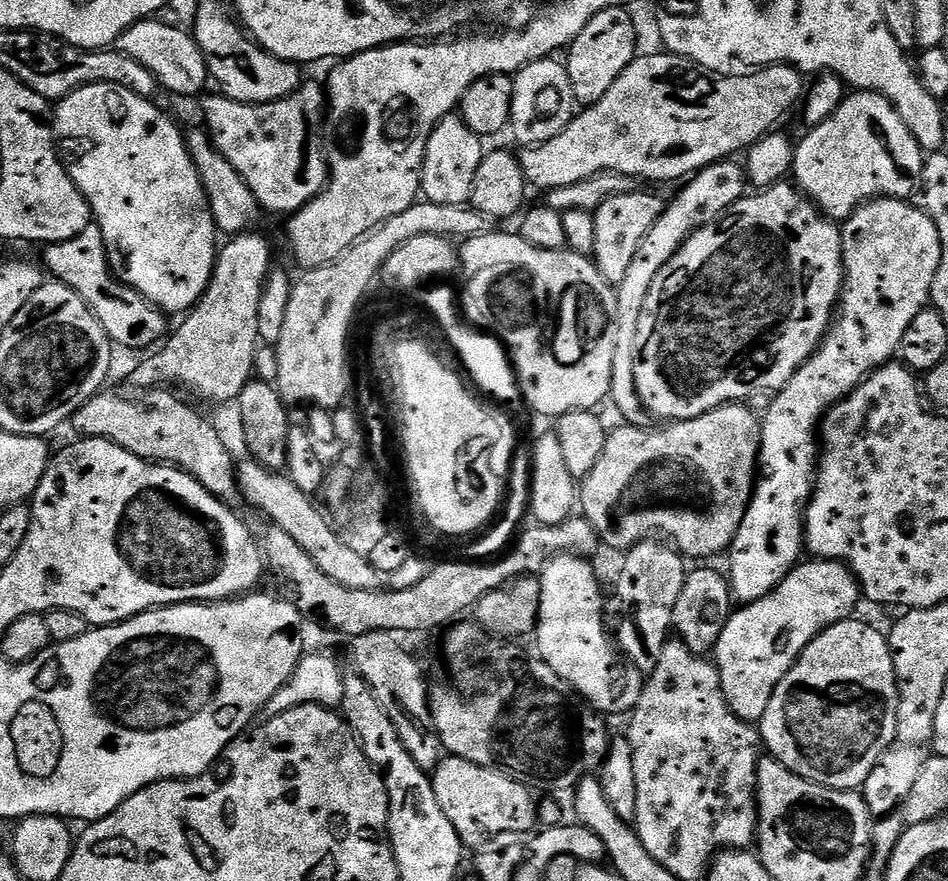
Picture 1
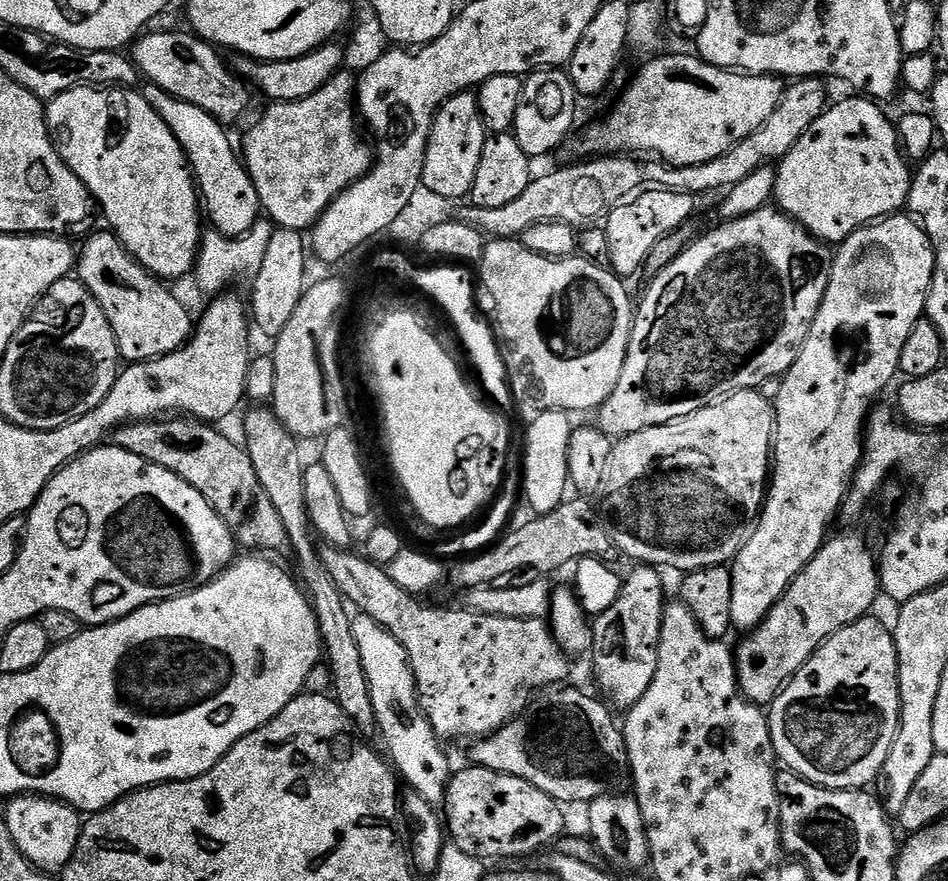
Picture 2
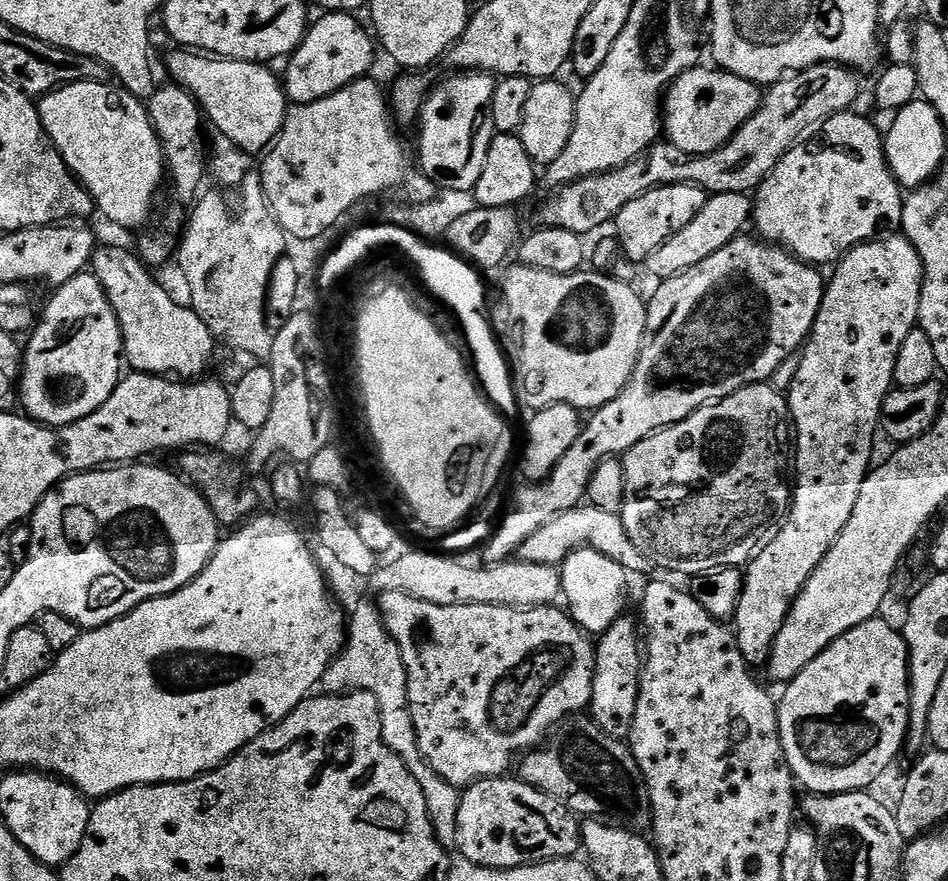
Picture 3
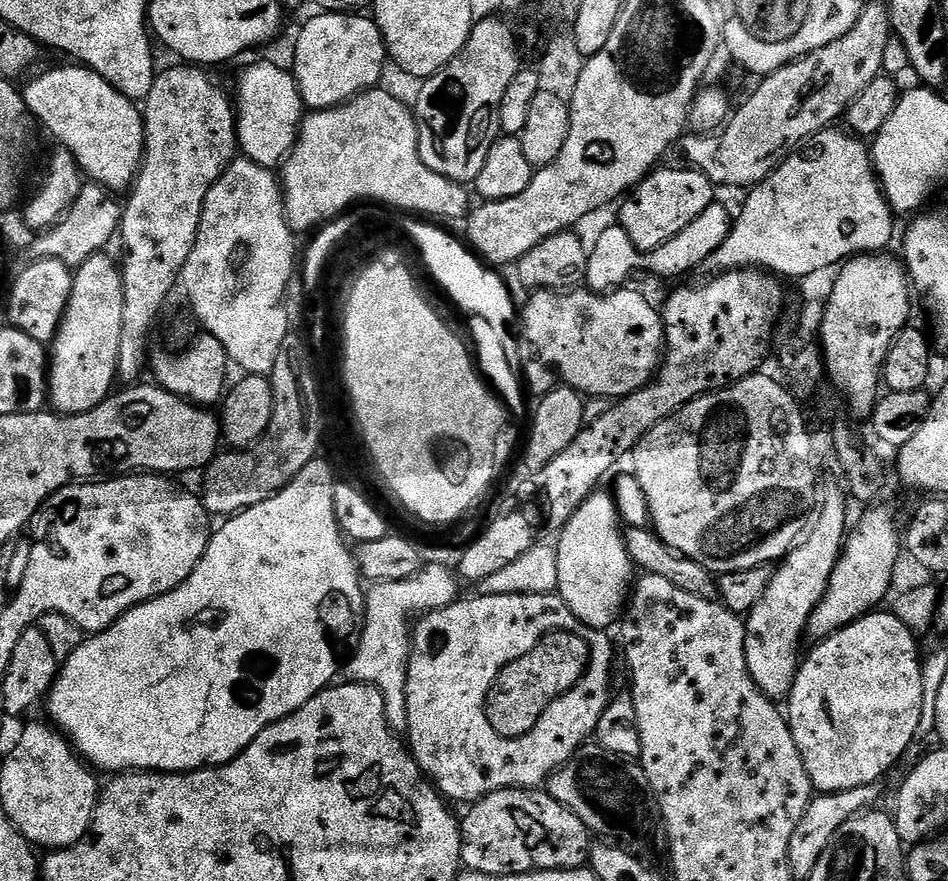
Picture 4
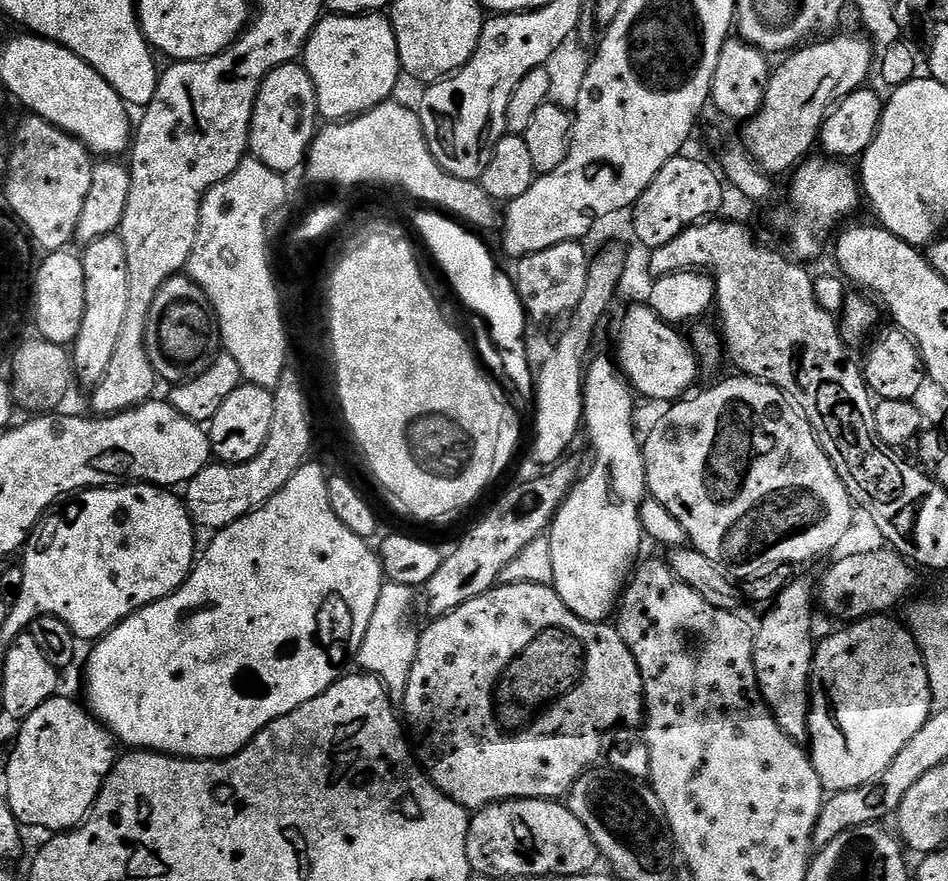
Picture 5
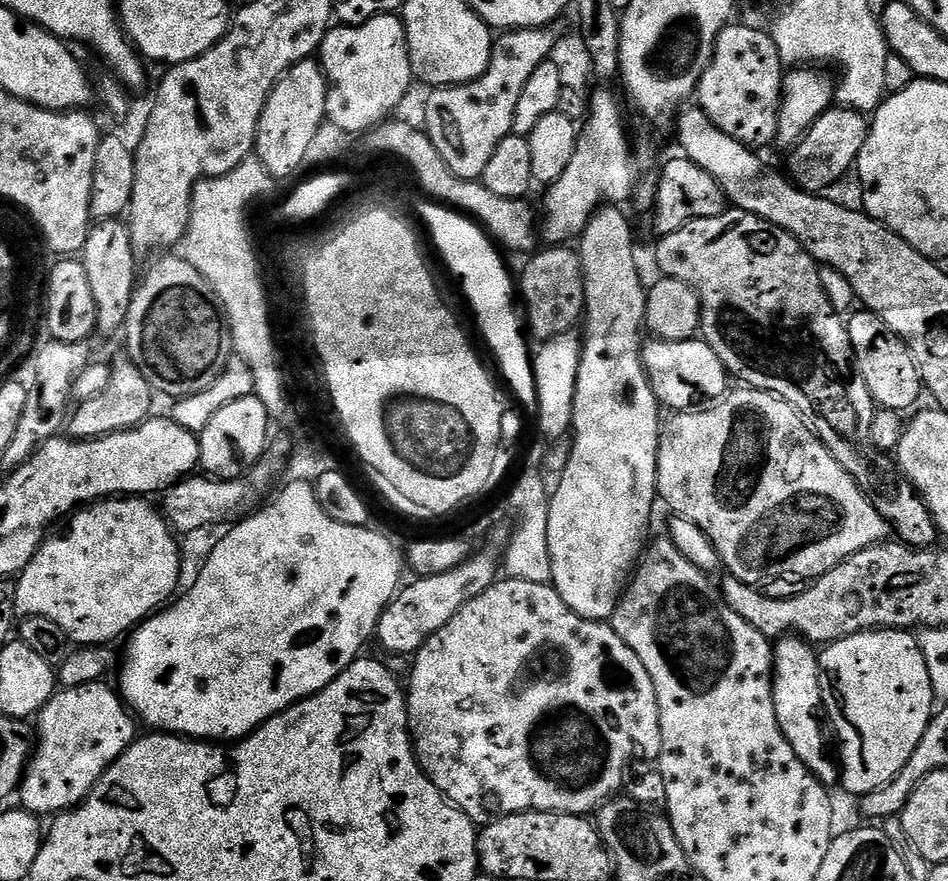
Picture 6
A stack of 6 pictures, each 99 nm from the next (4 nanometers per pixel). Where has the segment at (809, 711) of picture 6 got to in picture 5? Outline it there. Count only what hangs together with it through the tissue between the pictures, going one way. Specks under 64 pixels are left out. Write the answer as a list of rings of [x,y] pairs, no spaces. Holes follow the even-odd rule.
[[[793,579],[784,587],[781,592],[777,593],[776,599],[771,601],[768,613],[760,620],[760,625],[755,625],[752,645],[754,646],[754,670],[756,671],[756,681],[760,684],[760,697],[764,699],[772,716],[778,722],[778,726],[789,736],[791,740],[804,742],[808,739],[808,710],[810,707],[810,677],[812,675],[812,653],[814,651],[814,639],[812,640],[812,604],[814,608],[814,588],[804,580]]]

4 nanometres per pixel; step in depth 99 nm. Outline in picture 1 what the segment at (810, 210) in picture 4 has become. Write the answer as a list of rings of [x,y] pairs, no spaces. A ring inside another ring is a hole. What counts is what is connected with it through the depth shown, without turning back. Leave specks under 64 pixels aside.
[[[853,91],[826,122],[807,131],[795,145],[791,175],[796,187],[829,220],[845,221],[869,200],[908,200],[919,189],[926,153],[882,94]]]

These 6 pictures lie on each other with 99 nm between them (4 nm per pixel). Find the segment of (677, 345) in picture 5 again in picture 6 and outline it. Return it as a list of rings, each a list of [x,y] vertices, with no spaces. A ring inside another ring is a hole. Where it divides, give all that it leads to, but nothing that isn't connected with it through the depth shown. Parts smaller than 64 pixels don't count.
[[[652,338],[643,345],[644,369],[656,399],[665,409],[672,408],[673,413],[687,412],[695,400],[705,396],[705,401],[715,402],[729,391],[730,373],[722,358],[702,338],[690,340],[662,340]]]

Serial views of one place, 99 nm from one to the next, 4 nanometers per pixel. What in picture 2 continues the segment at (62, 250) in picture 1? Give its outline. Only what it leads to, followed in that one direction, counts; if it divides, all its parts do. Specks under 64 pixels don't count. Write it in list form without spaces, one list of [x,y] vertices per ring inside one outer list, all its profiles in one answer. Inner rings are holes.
[[[111,230],[96,232],[84,248],[78,252],[78,279],[90,290],[90,294],[102,306],[110,326],[114,330],[116,345],[121,357],[128,362],[139,362],[142,360],[157,360],[159,356],[165,356],[183,348],[192,337],[194,331],[194,316],[188,313],[188,308],[171,292],[169,285],[161,280],[159,276],[153,276],[140,264],[136,263],[128,251],[122,246],[122,242]]]

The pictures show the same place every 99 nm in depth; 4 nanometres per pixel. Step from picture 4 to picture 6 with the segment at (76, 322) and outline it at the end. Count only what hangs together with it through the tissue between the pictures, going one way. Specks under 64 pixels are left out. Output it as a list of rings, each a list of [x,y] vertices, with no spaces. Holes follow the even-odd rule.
[[[119,219],[102,220],[91,225],[86,246],[82,253],[82,263],[86,278],[90,278],[90,290],[94,290],[96,303],[96,323],[99,331],[116,332],[125,327],[128,307],[138,283],[136,263],[138,257],[132,251],[132,234],[127,223]]]

